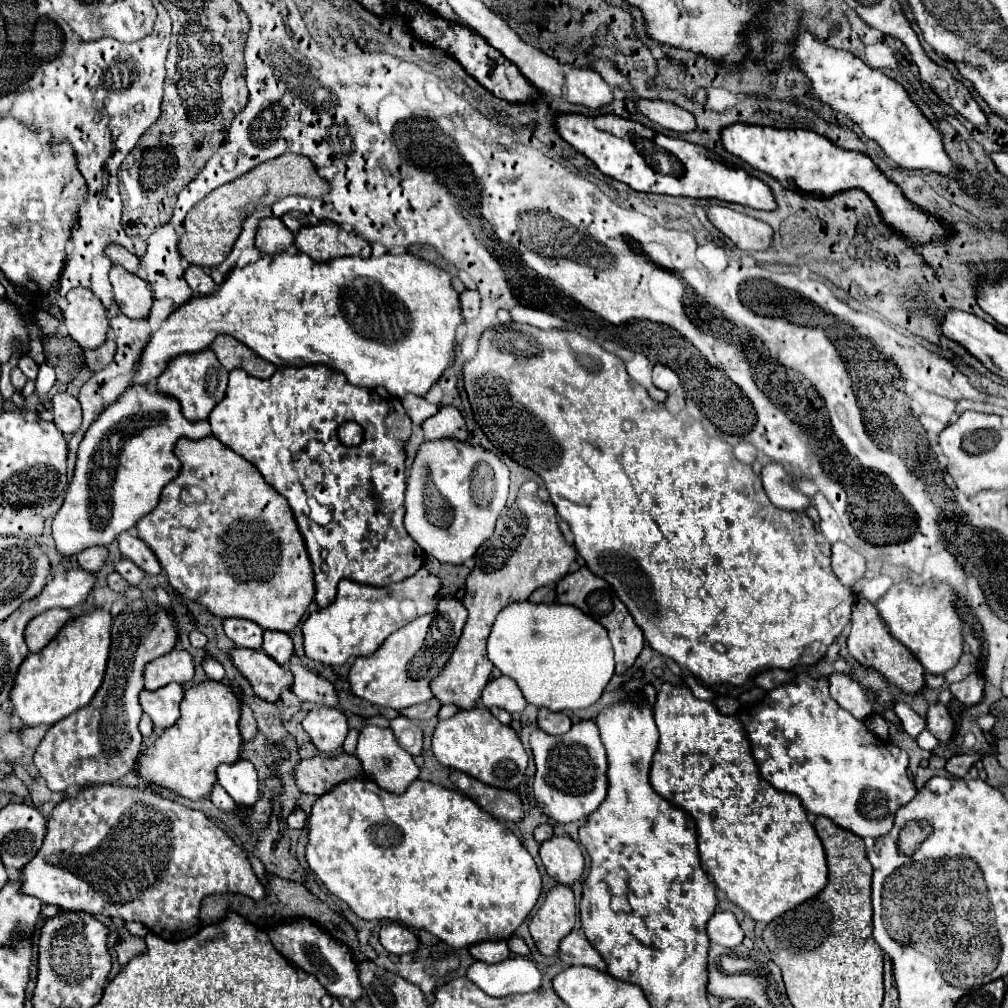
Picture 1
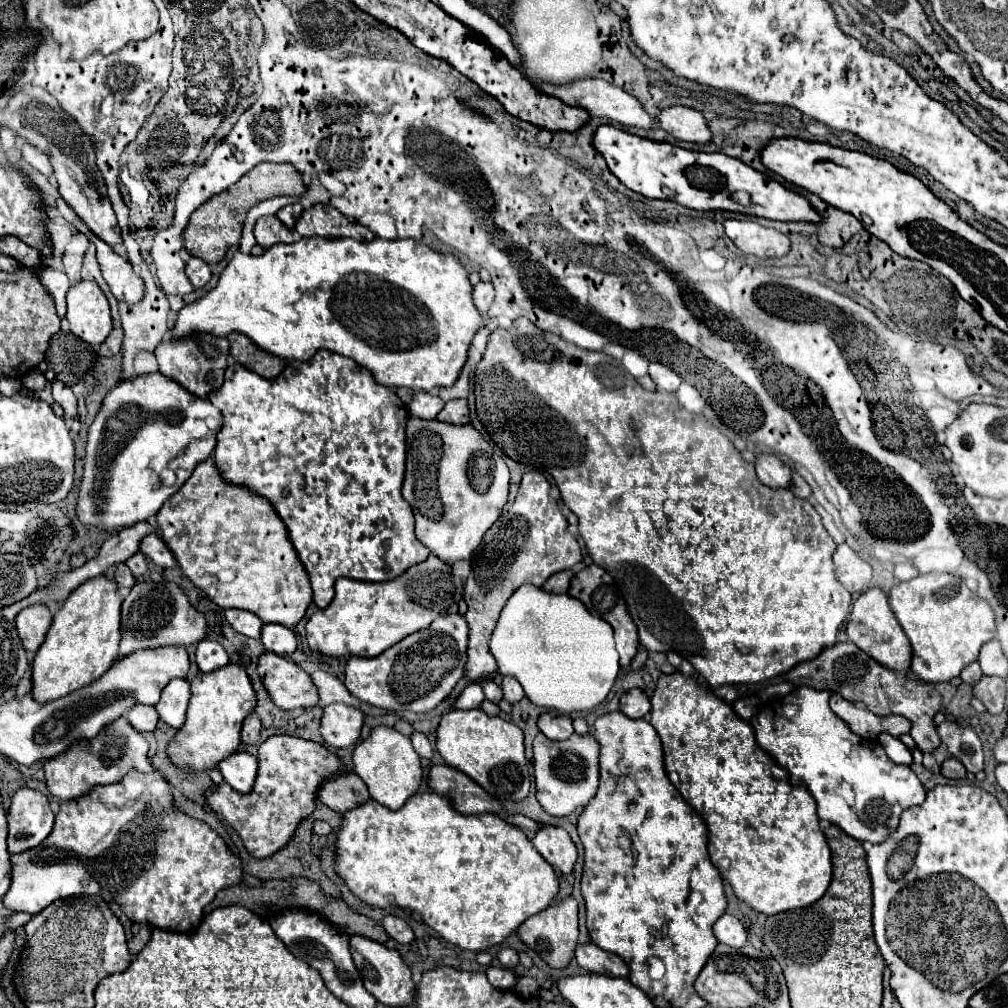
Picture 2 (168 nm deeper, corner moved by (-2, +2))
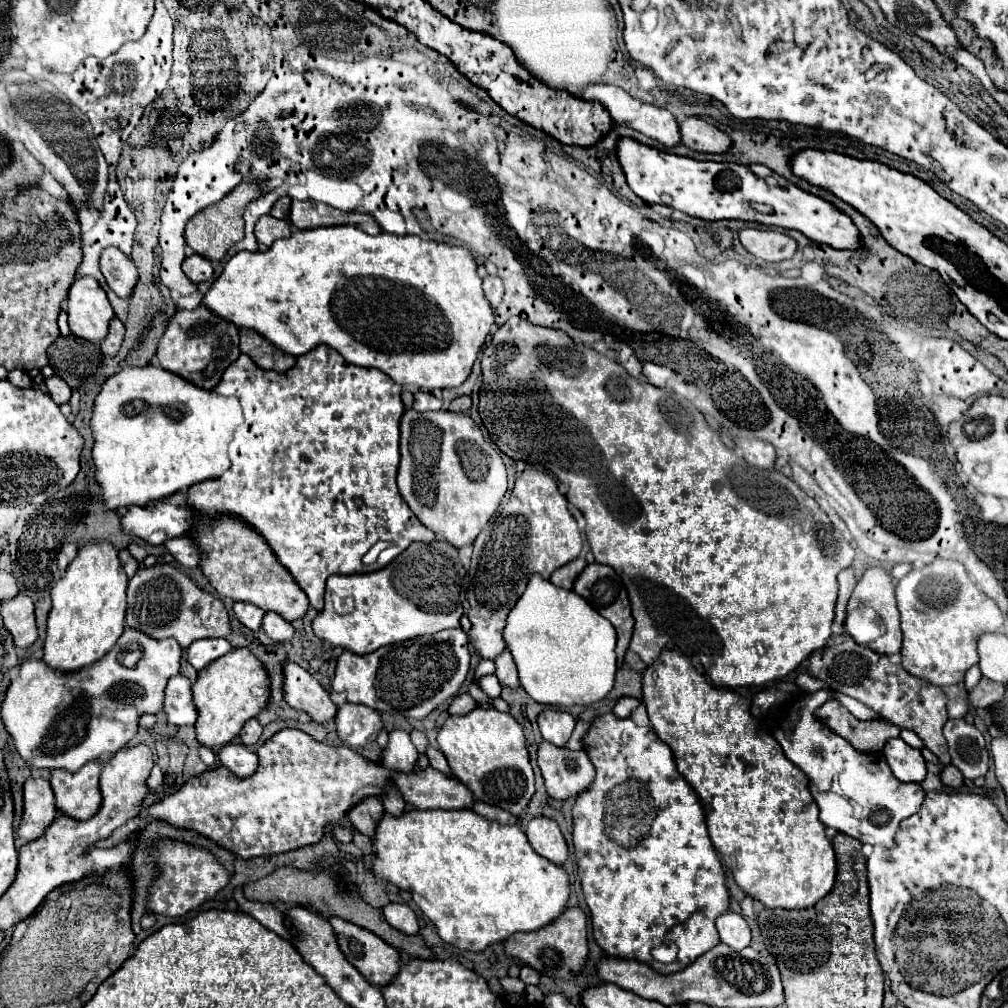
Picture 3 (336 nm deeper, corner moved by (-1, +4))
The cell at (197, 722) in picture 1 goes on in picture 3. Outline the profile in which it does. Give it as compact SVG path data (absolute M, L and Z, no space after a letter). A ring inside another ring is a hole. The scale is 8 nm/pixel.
M236 648L202 668L192 690L194 704L198 708L198 742L206 748L222 748L240 734L246 720L254 718L268 706L270 674L250 648Z

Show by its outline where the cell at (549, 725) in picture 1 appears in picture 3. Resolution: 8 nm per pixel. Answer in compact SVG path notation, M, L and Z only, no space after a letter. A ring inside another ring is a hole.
M544 708L538 716L538 726L542 732L542 738L554 746L564 746L570 736L572 730L576 726L576 718L564 710L552 710L552 708Z

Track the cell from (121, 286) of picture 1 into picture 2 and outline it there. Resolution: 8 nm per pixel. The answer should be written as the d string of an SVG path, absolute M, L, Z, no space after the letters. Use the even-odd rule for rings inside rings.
M87 232L87 236L95 242L97 246L97 260L101 266L101 274L105 282L109 284L111 294L127 304L137 304L145 296L145 282L141 276L133 270L133 266L123 260L117 252L113 252L111 246L101 242L95 234Z

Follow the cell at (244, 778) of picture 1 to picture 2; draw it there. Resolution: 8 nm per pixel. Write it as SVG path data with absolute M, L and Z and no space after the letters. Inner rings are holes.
M235 752L217 764L225 782L237 792L251 792L257 778L257 758L247 752Z

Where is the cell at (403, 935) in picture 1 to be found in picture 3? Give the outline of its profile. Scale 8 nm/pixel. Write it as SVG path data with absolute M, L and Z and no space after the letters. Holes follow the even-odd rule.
M386 904L384 916L388 924L392 924L396 930L404 934L418 934L418 920L410 906L406 904Z

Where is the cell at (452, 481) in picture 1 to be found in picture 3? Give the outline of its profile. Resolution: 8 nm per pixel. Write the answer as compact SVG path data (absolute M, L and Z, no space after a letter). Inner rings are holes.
M406 410L400 420L398 490L426 528L462 548L476 540L504 498L506 466L468 414ZM436 452L440 452L438 470Z

